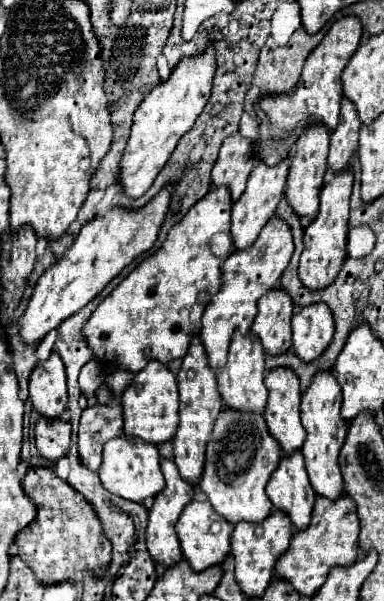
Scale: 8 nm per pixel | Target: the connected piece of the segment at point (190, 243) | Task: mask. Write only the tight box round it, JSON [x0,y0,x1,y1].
[83,186,233,372]

